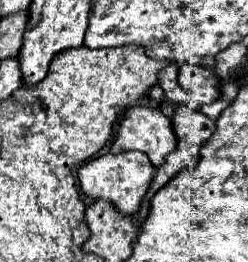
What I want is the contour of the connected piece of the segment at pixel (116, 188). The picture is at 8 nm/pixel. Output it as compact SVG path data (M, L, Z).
M124 152L124 154L102 154L94 160L88 160L80 170L78 170L78 180L80 188L86 196L92 200L106 200L110 202L118 212L136 216L140 212L142 200L150 190L152 178L154 178L156 168L150 164L148 156L144 152Z

